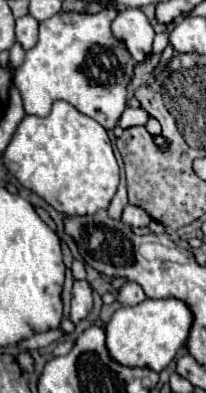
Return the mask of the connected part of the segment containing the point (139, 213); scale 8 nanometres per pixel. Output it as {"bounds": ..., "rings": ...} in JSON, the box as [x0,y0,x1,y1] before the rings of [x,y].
{"bounds":[121,204,151,226],"rings":[[[127,204],[127,206],[125,206],[121,220],[123,220],[125,224],[129,224],[129,226],[149,226],[149,222],[151,222],[149,214],[147,214],[143,208],[133,206],[133,204]]]}

